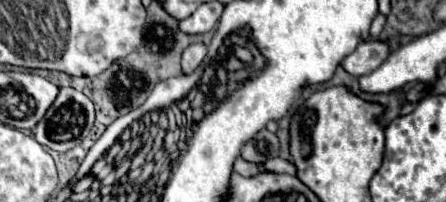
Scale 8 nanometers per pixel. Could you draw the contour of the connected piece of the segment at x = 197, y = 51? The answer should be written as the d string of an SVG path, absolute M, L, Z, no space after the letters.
M191 44L185 52L183 52L183 58L181 58L181 68L183 68L183 74L191 74L205 58L207 54L207 48L203 44Z

